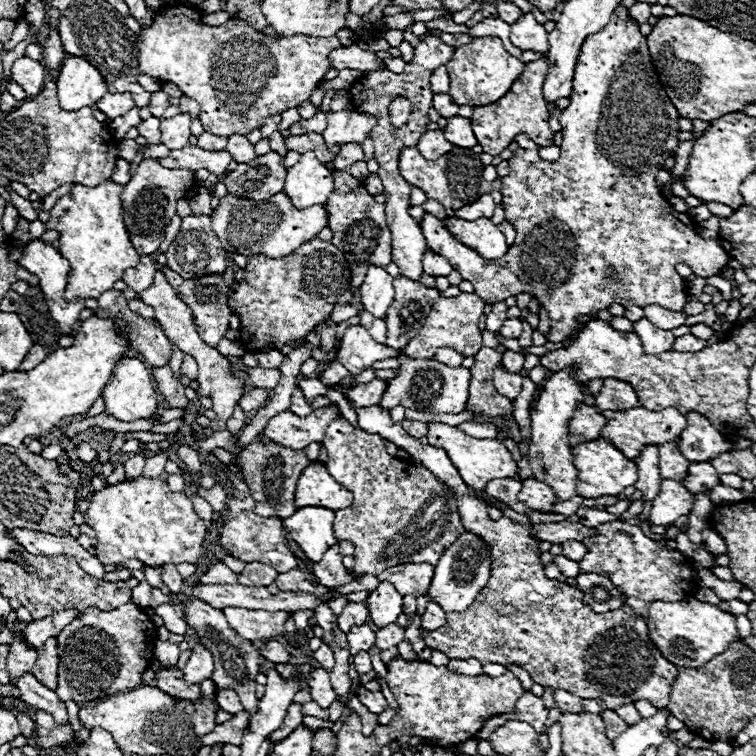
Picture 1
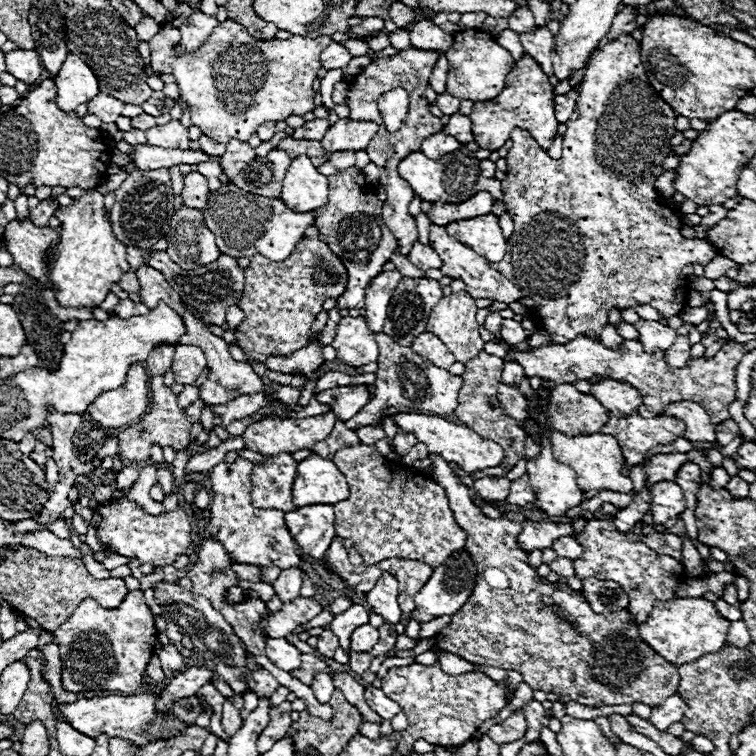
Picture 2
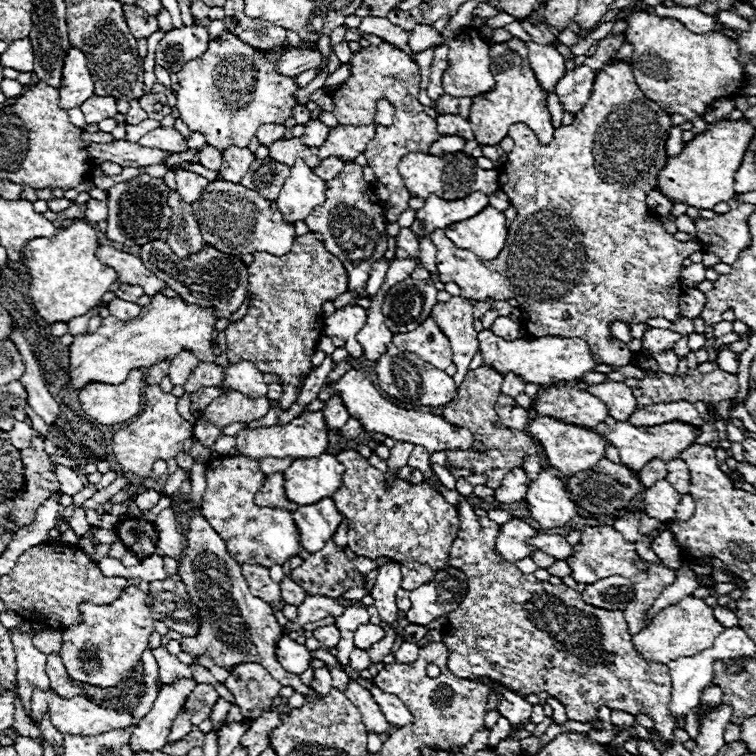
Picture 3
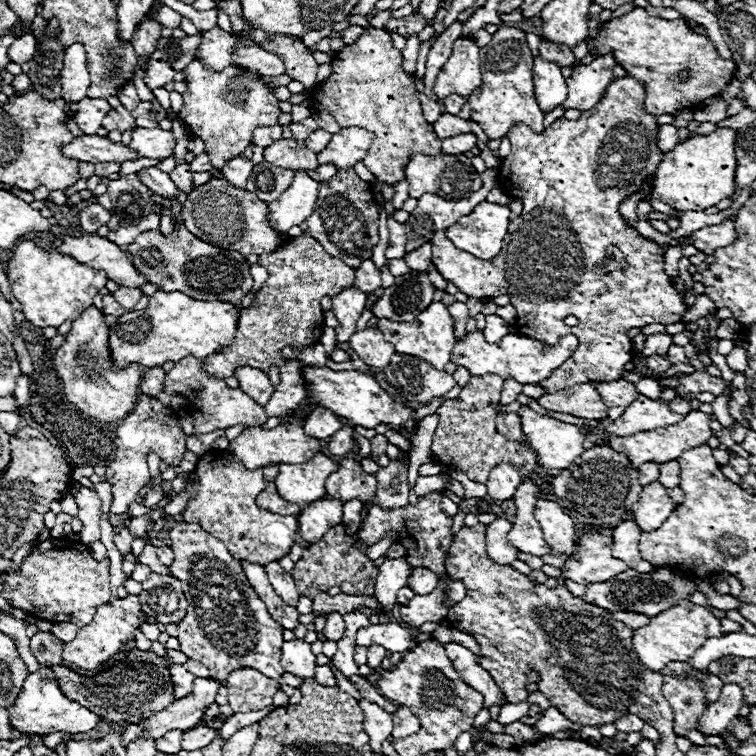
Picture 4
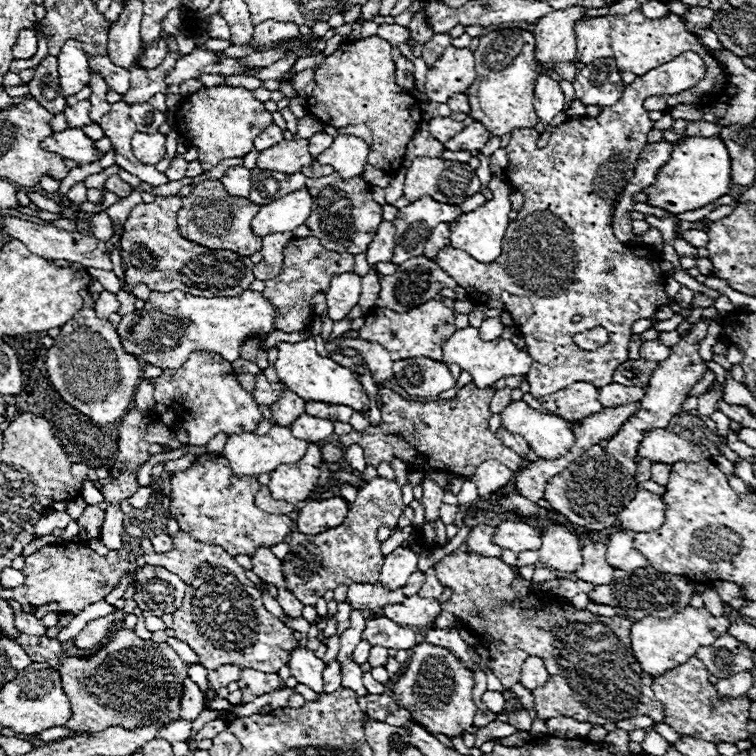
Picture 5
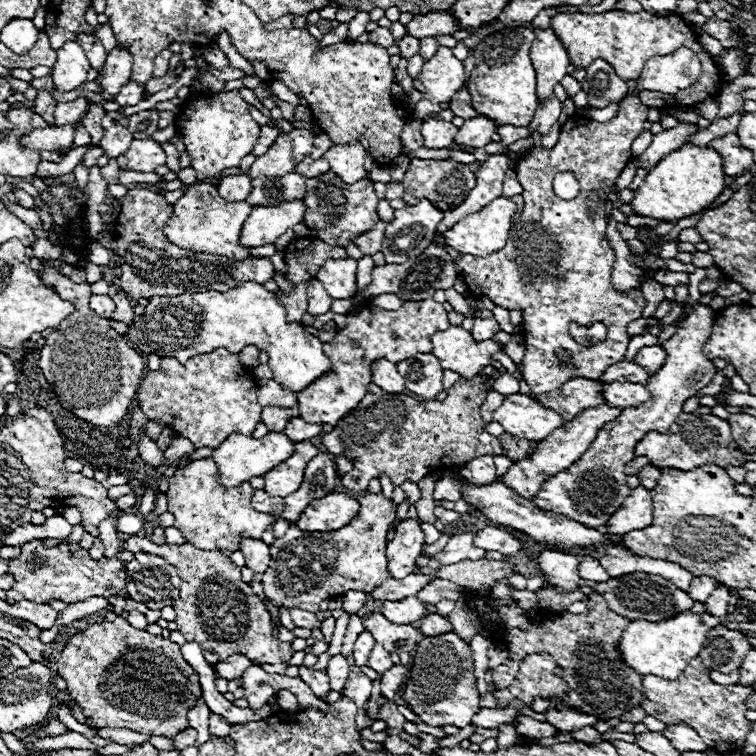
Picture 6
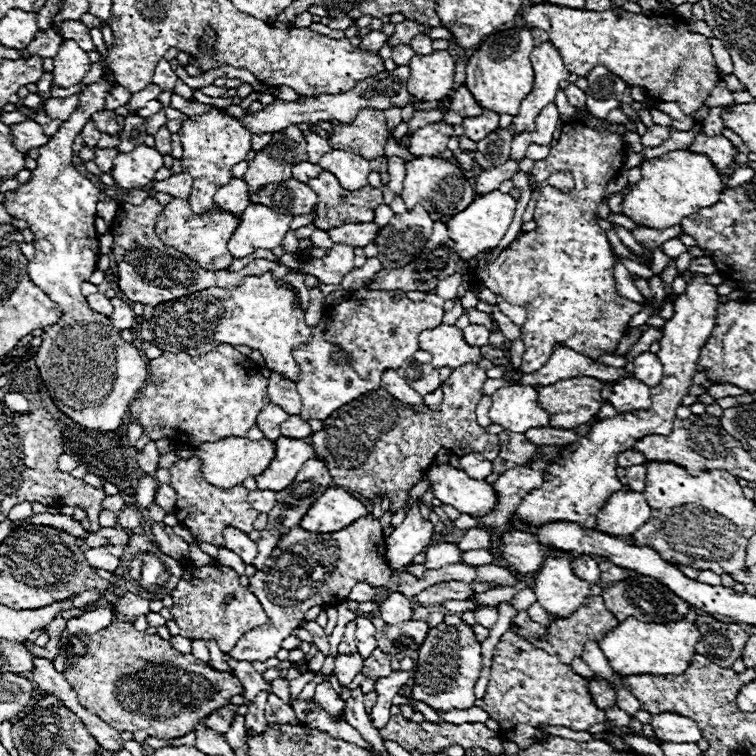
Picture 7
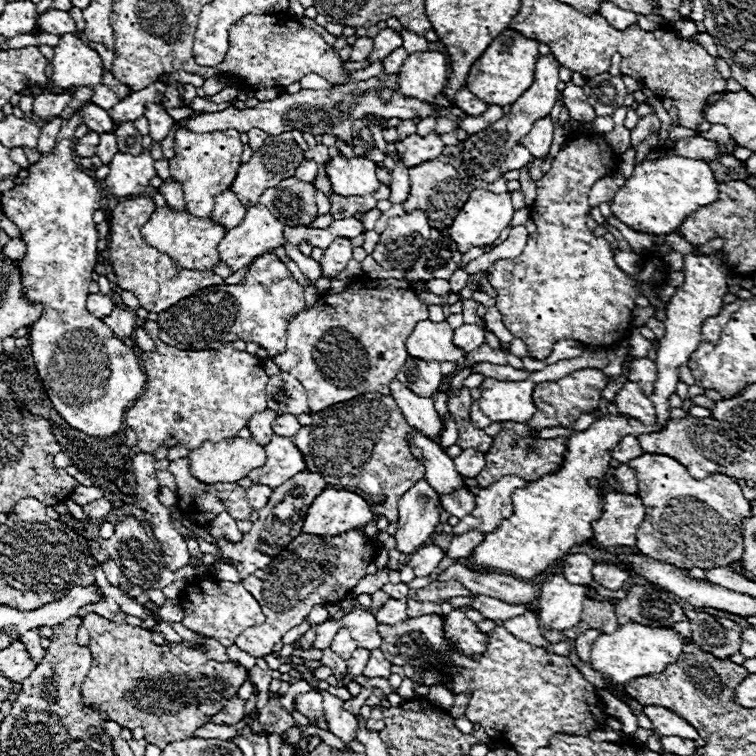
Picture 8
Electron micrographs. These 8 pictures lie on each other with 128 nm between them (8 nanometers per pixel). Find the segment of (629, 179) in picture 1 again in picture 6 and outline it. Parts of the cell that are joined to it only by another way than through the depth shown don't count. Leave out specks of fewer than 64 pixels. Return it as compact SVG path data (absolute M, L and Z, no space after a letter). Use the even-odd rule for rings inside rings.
M680 48L678 52L670 54L670 56L658 56L658 58L650 58L644 68L642 74L638 78L638 86L636 86L636 94L634 96L626 96L620 102L620 110L616 114L616 118L608 120L608 122L594 122L588 120L584 116L572 116L568 122L564 122L562 132L560 132L560 140L556 142L554 148L540 148L532 154L524 154L516 166L516 178L522 184L524 192L524 210L520 216L520 222L516 222L510 228L510 236L508 242L502 250L490 254L490 256L460 256L460 260L454 260L458 274L464 278L470 293L479 296L480 294L488 296L494 304L502 306L502 308L522 308L524 312L524 324L522 324L522 336L526 342L526 350L524 350L524 360L520 366L520 374L524 376L524 380L528 382L532 394L544 394L550 390L556 390L558 386L562 386L566 380L574 378L574 376L586 376L590 380L598 380L600 374L610 366L616 364L620 360L624 360L624 352L628 346L627 326L628 322L636 320L642 316L642 310L646 306L646 300L642 296L640 290L630 290L630 292L616 292L612 288L610 282L610 270L614 264L614 250L610 248L608 240L606 240L606 214L604 214L604 206L606 206L606 194L610 192L610 188L614 186L618 174L622 172L622 168L628 164L628 160L632 158L630 146L632 140L644 132L642 124L646 120L646 112L648 108L638 100L638 92L640 90L656 90L656 92L666 92L666 94L676 94L684 88L688 88L690 84L694 84L694 80L700 76L702 66L700 60L696 58L696 54L688 48ZM558 172L574 172L580 184L580 194L572 200L562 200L554 194L550 182L554 180L554 174ZM570 322L578 322L582 326L588 326L592 322L602 322L606 324L608 336L606 336L606 346L580 346L568 332L568 324ZM556 348L566 348L572 352L572 360L576 368L560 368L558 366L558 358L554 354Z

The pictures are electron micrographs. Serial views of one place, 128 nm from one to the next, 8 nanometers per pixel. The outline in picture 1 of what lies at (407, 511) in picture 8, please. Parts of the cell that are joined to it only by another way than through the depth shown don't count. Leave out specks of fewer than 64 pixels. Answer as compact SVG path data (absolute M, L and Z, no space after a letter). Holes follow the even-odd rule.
M386 580L380 582L374 592L370 592L366 604L370 610L370 620L378 628L396 622L402 614L402 594L398 594L398 590Z

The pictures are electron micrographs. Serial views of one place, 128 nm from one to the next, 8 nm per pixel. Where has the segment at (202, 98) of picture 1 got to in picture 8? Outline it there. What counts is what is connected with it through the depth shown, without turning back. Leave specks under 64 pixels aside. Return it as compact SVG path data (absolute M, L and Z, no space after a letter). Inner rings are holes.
M180 128L174 136L174 156L168 160L170 176L174 182L182 186L186 212L198 218L210 218L214 210L214 198L226 190L230 190L236 172L240 168L240 154L242 154L242 140L236 130L224 132L204 132L194 134L190 130Z

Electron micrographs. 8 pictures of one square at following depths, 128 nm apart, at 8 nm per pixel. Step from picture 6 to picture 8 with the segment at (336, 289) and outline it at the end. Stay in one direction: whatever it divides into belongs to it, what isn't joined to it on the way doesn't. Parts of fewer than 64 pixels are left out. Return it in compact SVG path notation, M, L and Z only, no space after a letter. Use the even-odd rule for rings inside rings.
M338 238L334 240L326 250L324 258L320 260L322 264L322 274L324 276L334 276L340 270L346 268L346 262L352 258L352 244L348 238Z

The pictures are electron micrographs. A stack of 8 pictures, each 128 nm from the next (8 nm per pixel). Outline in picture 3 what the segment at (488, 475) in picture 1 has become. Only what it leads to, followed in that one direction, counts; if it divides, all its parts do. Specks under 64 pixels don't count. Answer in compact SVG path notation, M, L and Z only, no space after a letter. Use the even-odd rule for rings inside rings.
M348 370L338 382L330 386L330 394L338 394L342 398L350 416L362 422L364 432L382 432L394 440L404 440L416 446L424 446L428 452L446 450L446 448L468 450L470 446L478 446L478 442L472 438L472 434L466 428L458 430L452 424L448 424L442 416L434 416L434 414L418 412L418 410L404 410L392 404L380 394L380 390L372 384L372 380L360 370Z

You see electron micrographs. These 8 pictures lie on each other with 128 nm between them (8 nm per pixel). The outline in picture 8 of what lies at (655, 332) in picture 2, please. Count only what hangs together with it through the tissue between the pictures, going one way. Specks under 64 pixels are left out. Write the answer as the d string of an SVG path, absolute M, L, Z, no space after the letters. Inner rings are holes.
M634 358L632 360L628 380L636 382L646 392L646 396L650 396L654 392L656 376L658 376L658 370L652 360L648 360L648 358Z

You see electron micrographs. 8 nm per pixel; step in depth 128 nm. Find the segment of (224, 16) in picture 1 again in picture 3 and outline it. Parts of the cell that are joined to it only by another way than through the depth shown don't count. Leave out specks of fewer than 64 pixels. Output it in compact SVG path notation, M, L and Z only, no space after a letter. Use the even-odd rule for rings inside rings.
M184 26L180 30L170 30L164 34L164 38L158 42L156 48L156 64L166 68L170 74L176 74L182 70L182 66L196 56L202 56L208 48L208 30L202 26Z

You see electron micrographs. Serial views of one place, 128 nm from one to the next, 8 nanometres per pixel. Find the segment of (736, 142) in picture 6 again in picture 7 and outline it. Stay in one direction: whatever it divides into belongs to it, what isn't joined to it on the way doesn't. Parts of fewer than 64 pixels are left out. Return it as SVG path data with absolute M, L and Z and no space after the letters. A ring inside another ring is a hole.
M696 134L694 142L688 148L690 152L698 152L698 154L706 154L710 156L710 160L714 160L716 168L728 168L732 166L732 156L734 156L734 146L730 144L730 140L726 140L724 136L712 136L706 138L704 134Z

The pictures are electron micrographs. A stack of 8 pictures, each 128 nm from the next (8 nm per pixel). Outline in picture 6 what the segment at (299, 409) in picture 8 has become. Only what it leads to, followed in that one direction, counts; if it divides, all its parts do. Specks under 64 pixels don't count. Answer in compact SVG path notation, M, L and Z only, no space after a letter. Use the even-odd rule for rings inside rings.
M268 380L266 386L258 388L258 402L262 406L280 406L280 408L292 408L296 404L296 394L290 392L290 388Z

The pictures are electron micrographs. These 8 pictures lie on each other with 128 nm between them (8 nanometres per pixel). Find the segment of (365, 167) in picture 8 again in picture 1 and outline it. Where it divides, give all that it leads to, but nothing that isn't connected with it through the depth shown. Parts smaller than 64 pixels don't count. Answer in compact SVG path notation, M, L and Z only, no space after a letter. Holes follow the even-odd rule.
M326 112L328 128L322 132L326 146L342 146L342 144L362 144L372 128L376 126L376 118L362 112Z

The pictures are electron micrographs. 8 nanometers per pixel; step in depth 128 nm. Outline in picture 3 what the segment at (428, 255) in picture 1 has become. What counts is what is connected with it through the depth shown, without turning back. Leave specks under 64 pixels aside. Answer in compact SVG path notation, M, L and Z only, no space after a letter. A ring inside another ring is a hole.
M402 228L396 236L396 258L418 256L418 240L410 228Z

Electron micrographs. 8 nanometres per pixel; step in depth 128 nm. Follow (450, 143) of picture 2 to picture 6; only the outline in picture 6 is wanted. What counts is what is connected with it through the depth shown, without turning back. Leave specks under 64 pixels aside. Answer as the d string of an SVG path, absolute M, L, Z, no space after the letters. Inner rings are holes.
M476 116L464 122L464 126L458 130L456 134L456 144L466 144L466 146L474 146L474 148L484 148L490 140L492 134L496 132L498 124L494 124L494 120L486 118L486 116Z

